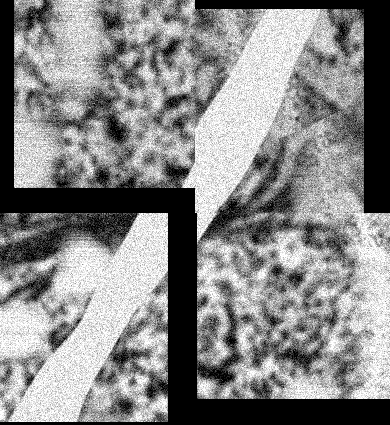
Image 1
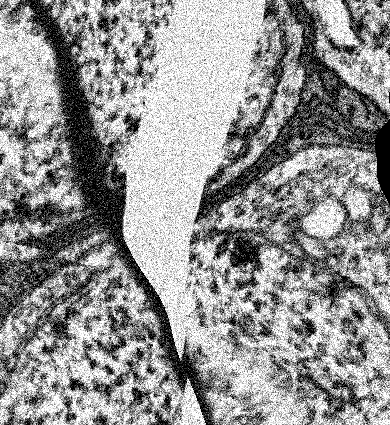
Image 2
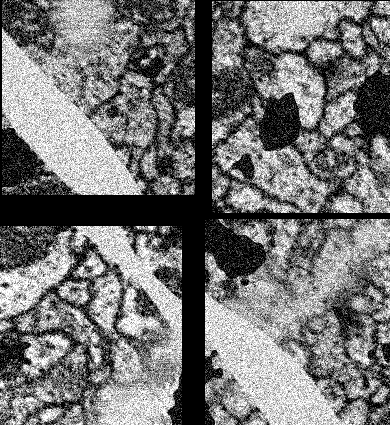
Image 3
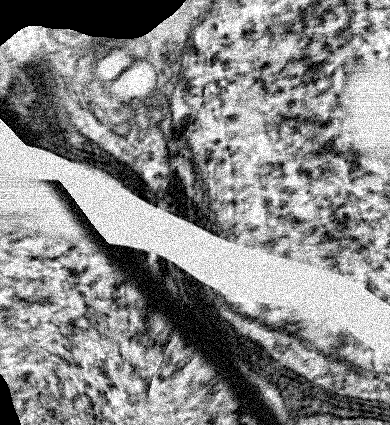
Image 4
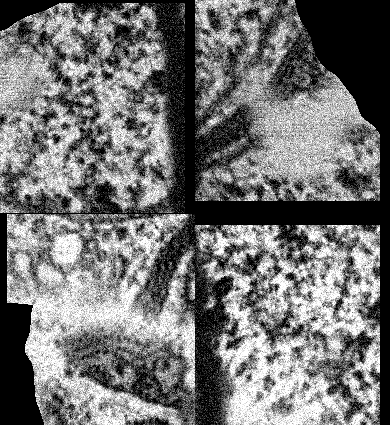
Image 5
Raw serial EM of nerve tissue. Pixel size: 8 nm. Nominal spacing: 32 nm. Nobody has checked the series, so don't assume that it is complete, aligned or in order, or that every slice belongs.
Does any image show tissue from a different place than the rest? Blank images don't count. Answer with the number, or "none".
3

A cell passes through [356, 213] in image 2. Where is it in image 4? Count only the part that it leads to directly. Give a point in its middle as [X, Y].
[108, 67]

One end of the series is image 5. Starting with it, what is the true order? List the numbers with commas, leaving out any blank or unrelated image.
5, 2, 4, 1

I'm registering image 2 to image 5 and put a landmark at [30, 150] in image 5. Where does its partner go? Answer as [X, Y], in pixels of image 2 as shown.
[304, 319]

